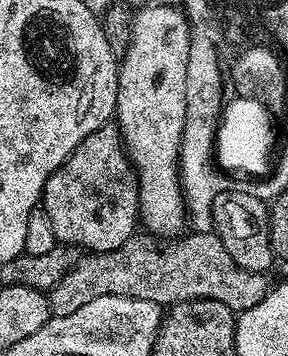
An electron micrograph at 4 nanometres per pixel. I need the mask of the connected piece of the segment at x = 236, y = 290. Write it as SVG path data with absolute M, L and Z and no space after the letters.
M188 234L176 243L177 250L160 250L152 237L134 236L119 248L82 257L59 280L59 284L47 291L50 315L54 318L67 316L99 296L131 296L151 300L162 308L179 302L215 300L227 304L227 308L234 312L240 312L250 310L269 295L270 275L241 266L231 256L222 235L220 238L217 234Z

